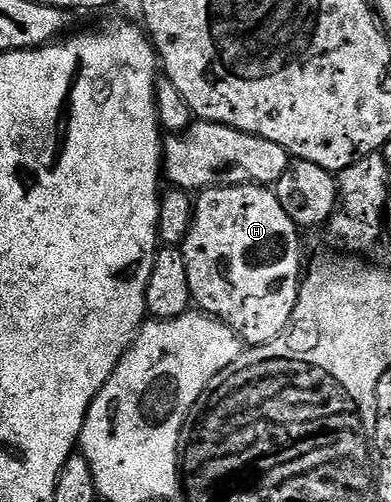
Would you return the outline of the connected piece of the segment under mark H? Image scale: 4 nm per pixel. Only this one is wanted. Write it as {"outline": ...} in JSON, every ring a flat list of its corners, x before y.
{"outline":[[259,183,210,187,198,194,193,224,179,250,187,265,187,285,192,302,206,315,225,323,246,344,270,343,291,321,297,291,303,278,301,235,297,223,279,205,276,190]]}

